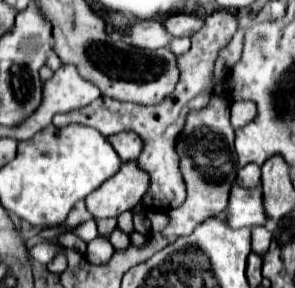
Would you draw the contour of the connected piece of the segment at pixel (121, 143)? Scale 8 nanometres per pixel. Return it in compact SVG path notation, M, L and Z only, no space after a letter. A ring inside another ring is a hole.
M118 133L118 135L110 135L110 145L114 147L114 151L120 155L122 161L134 161L138 159L140 151L142 151L142 139L136 133Z

